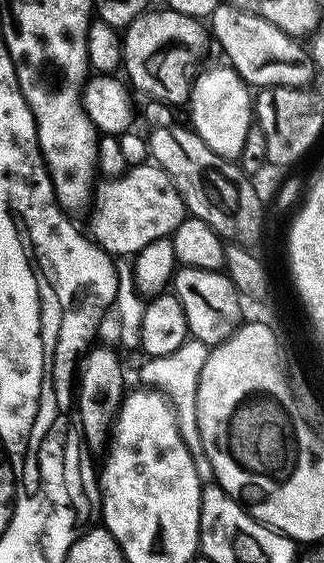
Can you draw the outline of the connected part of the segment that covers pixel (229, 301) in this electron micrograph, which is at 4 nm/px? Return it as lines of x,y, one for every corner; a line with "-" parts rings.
178,267
172,275
171,292
181,303
190,337
205,345
223,343
242,323
241,304
237,301
239,293
224,271
208,272
198,268

